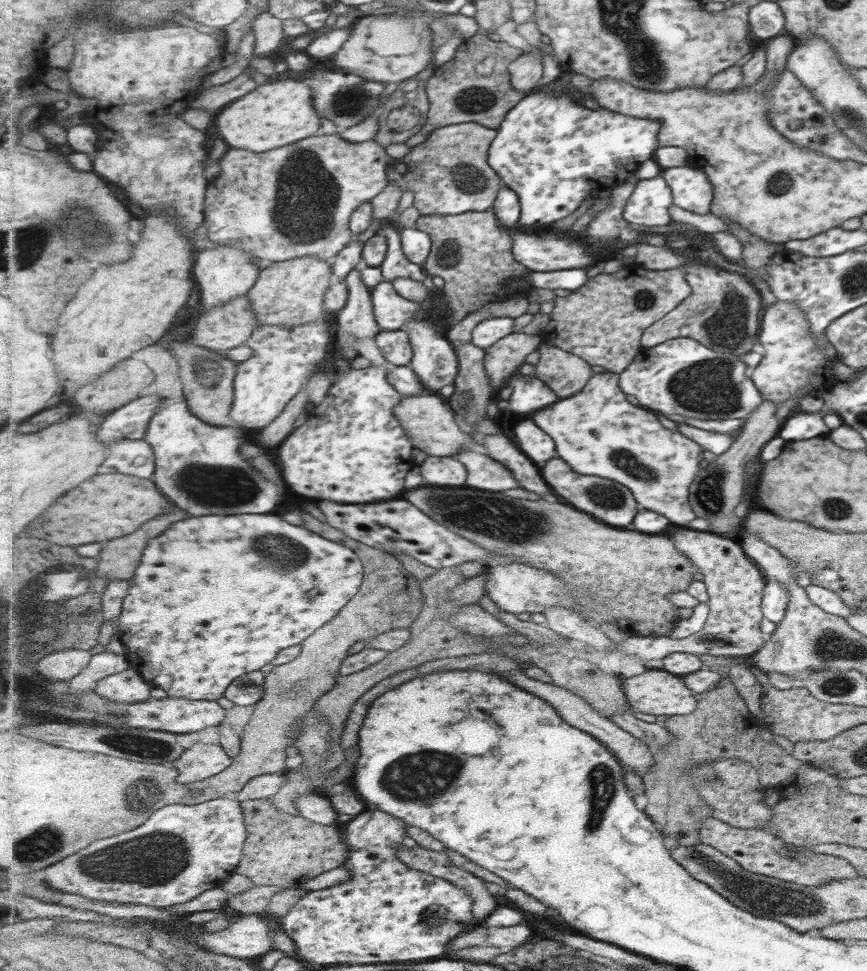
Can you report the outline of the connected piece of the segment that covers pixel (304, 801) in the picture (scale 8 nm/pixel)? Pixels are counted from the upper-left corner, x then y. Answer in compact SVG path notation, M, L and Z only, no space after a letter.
M309 794L309 795L301 795L296 798L296 807L300 810L300 817L305 817L310 821L314 821L315 823L329 825L329 826L337 826L339 821L337 821L338 812L332 805L330 801L330 797L321 794Z

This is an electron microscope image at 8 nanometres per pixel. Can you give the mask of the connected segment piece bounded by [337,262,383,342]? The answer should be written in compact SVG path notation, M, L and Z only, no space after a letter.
M361 262L345 279L350 297L348 303L338 312L337 323L339 334L356 336L358 342L364 338L375 338L383 329L377 322L372 300L372 287L362 277L362 270L367 266Z

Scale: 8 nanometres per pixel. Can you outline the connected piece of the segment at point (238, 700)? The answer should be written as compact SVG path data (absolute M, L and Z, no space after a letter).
M260 671L249 672L236 678L224 696L239 706L258 703L266 693L266 674Z

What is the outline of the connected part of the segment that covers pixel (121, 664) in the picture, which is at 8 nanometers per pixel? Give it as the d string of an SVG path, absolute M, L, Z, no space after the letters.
M102 652L94 654L91 662L81 674L70 680L72 693L90 691L96 688L98 682L111 676L125 672L134 666L127 658L126 654L115 654L114 652Z

